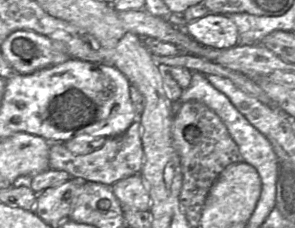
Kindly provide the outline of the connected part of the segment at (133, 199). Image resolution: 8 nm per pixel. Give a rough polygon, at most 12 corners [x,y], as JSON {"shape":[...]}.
{"shape":[[140,174],[111,188],[122,208],[149,210],[148,187]]}

